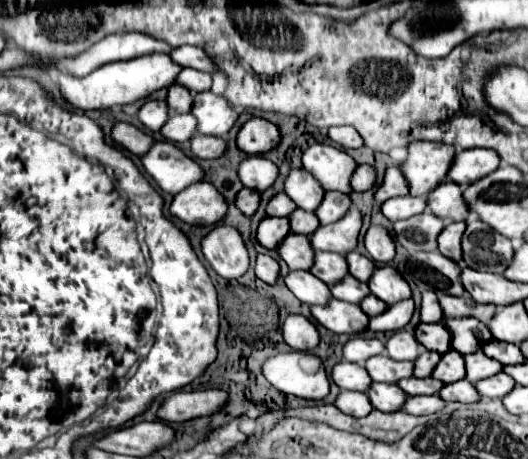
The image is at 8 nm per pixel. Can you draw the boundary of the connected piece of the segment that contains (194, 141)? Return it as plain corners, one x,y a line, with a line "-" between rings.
197,132
189,140
189,150
197,158
217,158
217,156
221,156
221,152
225,152
225,142
223,142
223,136

